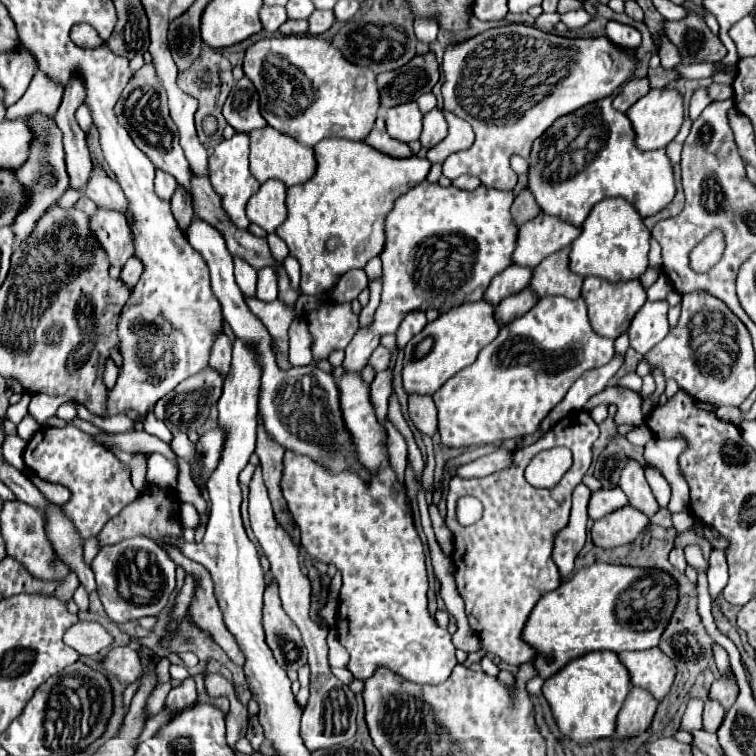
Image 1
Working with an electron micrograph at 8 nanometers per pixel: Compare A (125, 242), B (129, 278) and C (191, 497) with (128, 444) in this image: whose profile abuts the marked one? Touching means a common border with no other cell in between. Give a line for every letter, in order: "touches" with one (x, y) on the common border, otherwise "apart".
A: apart
B: apart
C: touches (178, 464)

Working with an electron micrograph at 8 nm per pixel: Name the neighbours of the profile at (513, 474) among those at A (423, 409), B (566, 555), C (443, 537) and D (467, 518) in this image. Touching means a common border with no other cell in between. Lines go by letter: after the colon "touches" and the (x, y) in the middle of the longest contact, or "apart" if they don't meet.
A: apart
B: touches (559, 533)
C: touches (452, 535)
D: touches (456, 510)

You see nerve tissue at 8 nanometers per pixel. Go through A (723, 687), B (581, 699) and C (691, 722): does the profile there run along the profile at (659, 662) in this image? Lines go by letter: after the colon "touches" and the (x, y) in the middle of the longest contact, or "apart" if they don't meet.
A: apart
B: touches (625, 668)
C: apart

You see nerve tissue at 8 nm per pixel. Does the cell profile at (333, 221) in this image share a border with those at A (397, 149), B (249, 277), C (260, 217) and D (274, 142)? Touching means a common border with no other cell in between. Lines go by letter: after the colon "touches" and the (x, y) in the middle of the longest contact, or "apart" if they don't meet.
A: touches (384, 152)
B: apart
C: touches (286, 209)
D: touches (313, 173)

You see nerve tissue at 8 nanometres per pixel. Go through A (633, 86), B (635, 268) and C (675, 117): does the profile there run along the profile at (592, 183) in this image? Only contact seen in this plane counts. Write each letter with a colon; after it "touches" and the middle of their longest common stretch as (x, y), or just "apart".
A: touches (616, 108)
B: touches (614, 197)
C: touches (633, 137)

